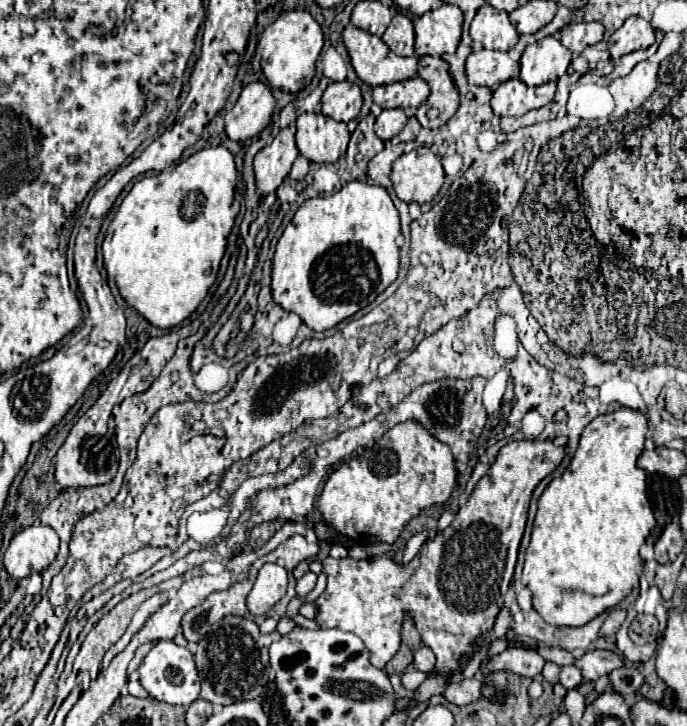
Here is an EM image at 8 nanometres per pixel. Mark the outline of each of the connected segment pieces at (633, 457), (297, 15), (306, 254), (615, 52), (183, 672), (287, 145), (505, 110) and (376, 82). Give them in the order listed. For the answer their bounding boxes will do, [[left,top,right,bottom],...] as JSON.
[[521,407,655,627],[259,11,323,114],[273,181,401,331],[609,17,655,59],[139,641,201,707],[253,125,299,195],[491,79,557,117],[343,25,417,87]]

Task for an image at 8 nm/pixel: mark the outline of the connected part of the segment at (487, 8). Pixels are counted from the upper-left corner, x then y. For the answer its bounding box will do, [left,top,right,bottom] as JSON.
[471,5,519,51]

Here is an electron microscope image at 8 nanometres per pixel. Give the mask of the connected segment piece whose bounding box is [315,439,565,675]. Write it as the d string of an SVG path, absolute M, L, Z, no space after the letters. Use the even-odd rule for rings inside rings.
M523 439L503 445L487 475L477 481L467 503L455 513L453 523L429 537L409 565L397 565L387 557L365 561L325 557L327 589L315 601L319 609L317 623L355 633L365 643L371 663L383 669L399 649L399 629L405 621L405 611L411 611L423 643L437 657L437 671L443 675L455 673L461 667L461 657L471 655L479 639L493 629L513 579L531 493L543 477L557 469L563 457L565 449L553 445L549 439Z

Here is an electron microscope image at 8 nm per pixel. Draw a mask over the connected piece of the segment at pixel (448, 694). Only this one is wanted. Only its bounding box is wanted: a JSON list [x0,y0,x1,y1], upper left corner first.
[445,677,483,705]

